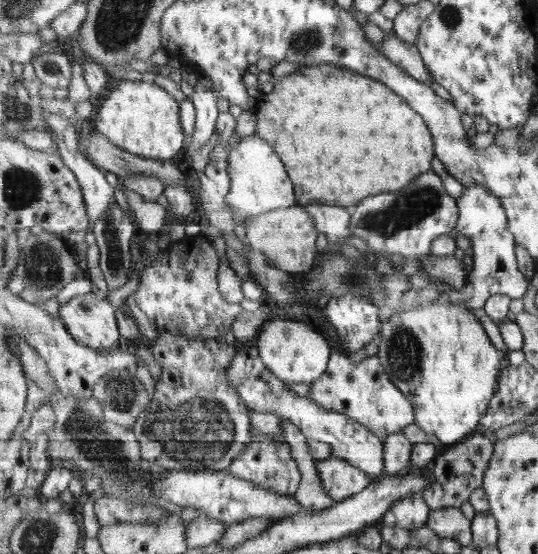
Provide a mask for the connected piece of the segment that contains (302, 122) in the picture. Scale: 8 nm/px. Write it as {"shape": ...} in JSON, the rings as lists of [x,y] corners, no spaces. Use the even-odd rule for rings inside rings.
{"shape":[[[335,64],[300,65],[295,72],[276,80],[270,93],[260,92],[257,98],[256,131],[254,131],[254,134],[268,141],[272,148],[276,149],[280,159],[284,161],[286,169],[290,173],[289,177],[292,177],[292,184],[296,187],[295,193],[299,205],[305,206],[310,201],[322,201],[326,205],[338,205],[352,209],[362,202],[362,199],[366,199],[370,195],[403,190],[402,187],[405,189],[406,185],[411,185],[417,178],[433,169],[433,162],[437,157],[435,155],[435,140],[423,116],[420,113],[416,113],[408,100],[398,95],[391,87],[388,87],[388,84],[355,72],[346,66],[336,66]]]}

